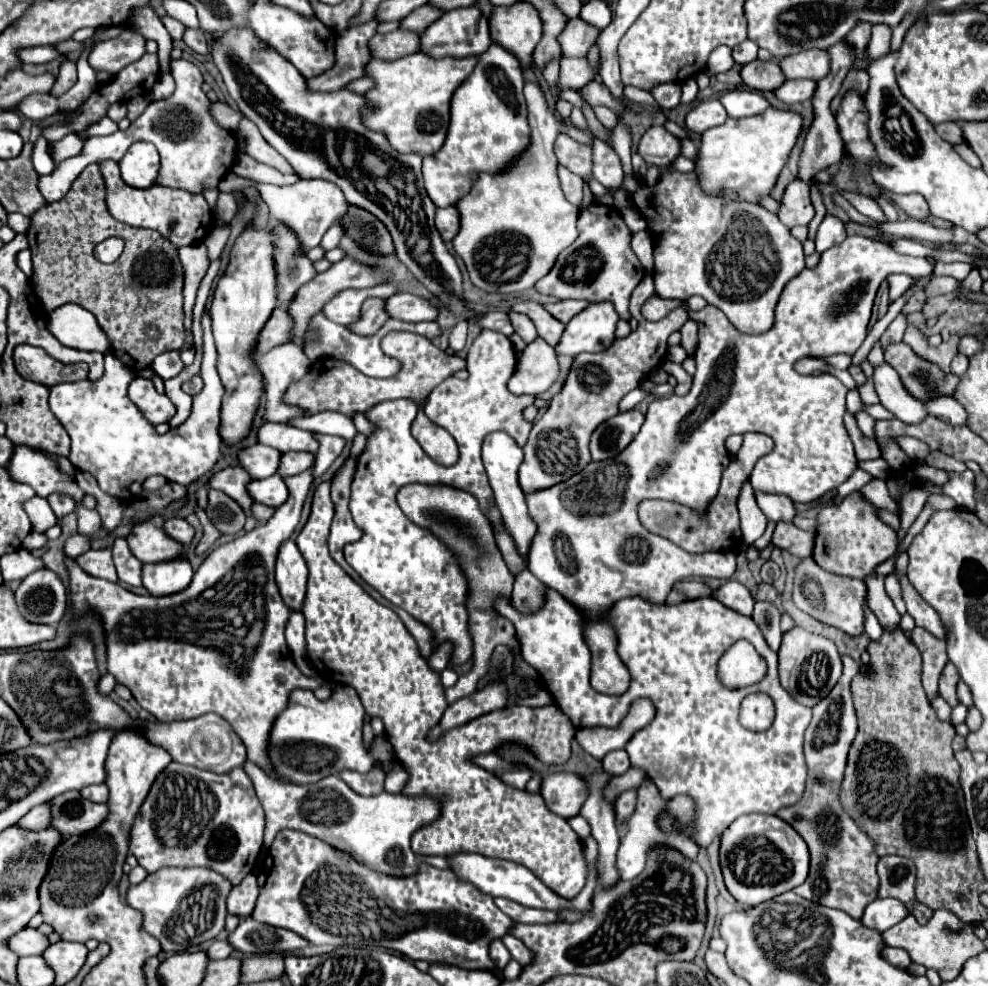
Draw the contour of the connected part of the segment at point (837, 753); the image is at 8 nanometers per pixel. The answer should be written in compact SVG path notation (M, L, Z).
M843 656L843 674L829 696L813 708L813 720L805 732L805 758L809 766L805 794L799 804L779 810L777 816L791 824L811 850L811 874L807 876L807 882L797 886L793 892L827 908L839 908L857 920L863 916L867 904L877 898L879 876L875 866L879 856L875 852L875 842L855 824L839 802L847 754L857 734L857 716L849 690L855 674L857 662Z

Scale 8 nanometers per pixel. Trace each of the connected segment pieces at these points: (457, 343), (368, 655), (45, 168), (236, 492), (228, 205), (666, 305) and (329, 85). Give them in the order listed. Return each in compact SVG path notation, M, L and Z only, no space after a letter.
M460 320L452 329L449 335L449 347L454 352L461 352L465 348L467 341L468 322Z
M321 482L317 486L309 522L297 536L299 552L309 566L309 590L303 606L303 616L307 620L307 654L319 676L329 676L333 682L353 686L361 696L365 712L373 718L383 718L385 734L395 750L395 760L411 774L403 794L445 796L441 818L413 834L413 852L421 856L451 856L465 852L509 860L529 868L561 898L575 898L585 886L587 864L579 836L569 822L549 812L539 794L527 794L525 790L505 786L491 772L475 766L471 756L493 752L505 742L519 742L529 746L541 762L563 764L569 760L569 742L577 728L557 704L543 708L507 706L449 730L437 742L427 742L427 730L437 726L447 708L439 672L433 672L427 660L421 658L415 640L399 616L373 600L329 556L327 538L333 518L329 488L331 482Z
M43 136L34 143L32 162L38 175L48 175L55 169L55 162L47 152L48 142Z
M235 466L235 468L225 468L221 472L215 472L209 480L209 486L215 488L215 490L221 490L225 492L227 496L231 496L247 514L247 522L245 522L245 530L253 530L257 526L253 514L251 514L251 506L253 506L253 498L251 494L247 492L247 484L251 482L253 478L247 474L247 470L243 470L241 466Z
M221 192L221 194L219 194L219 200L217 200L217 216L219 216L223 222L229 224L235 214L237 214L237 204L235 204L233 194Z
M657 294L649 298L649 302L643 306L643 316L647 316L647 320L659 320L663 318L663 314L667 314L671 308L675 306L683 306L687 308L685 302L675 302L675 300L663 300Z
M371 22L371 24L363 24L339 34L339 42L335 48L335 54L337 54L335 70L321 74L319 78L311 78L307 86L311 90L333 92L333 90L345 88L349 82L357 78L363 78L365 66L371 60L369 40L375 36L377 26L379 22Z

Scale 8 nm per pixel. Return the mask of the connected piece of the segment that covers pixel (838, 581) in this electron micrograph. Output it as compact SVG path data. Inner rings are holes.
M813 558L801 560L795 572L795 588L793 588L793 602L799 610L807 612L815 620L833 626L849 636L863 634L865 624L865 602L867 602L867 586L863 580L843 578L827 574L823 568L815 566Z

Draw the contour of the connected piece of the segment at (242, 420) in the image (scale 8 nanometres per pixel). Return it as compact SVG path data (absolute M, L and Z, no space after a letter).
M245 228L229 254L229 264L225 268L225 274L217 282L211 306L213 336L217 346L217 372L221 384L225 386L221 402L219 436L227 446L239 444L249 436L253 418L259 408L259 400L265 392L265 378L259 372L253 354L257 348L259 332L269 320L273 308L275 308L275 266L271 234L267 234L267 230Z

